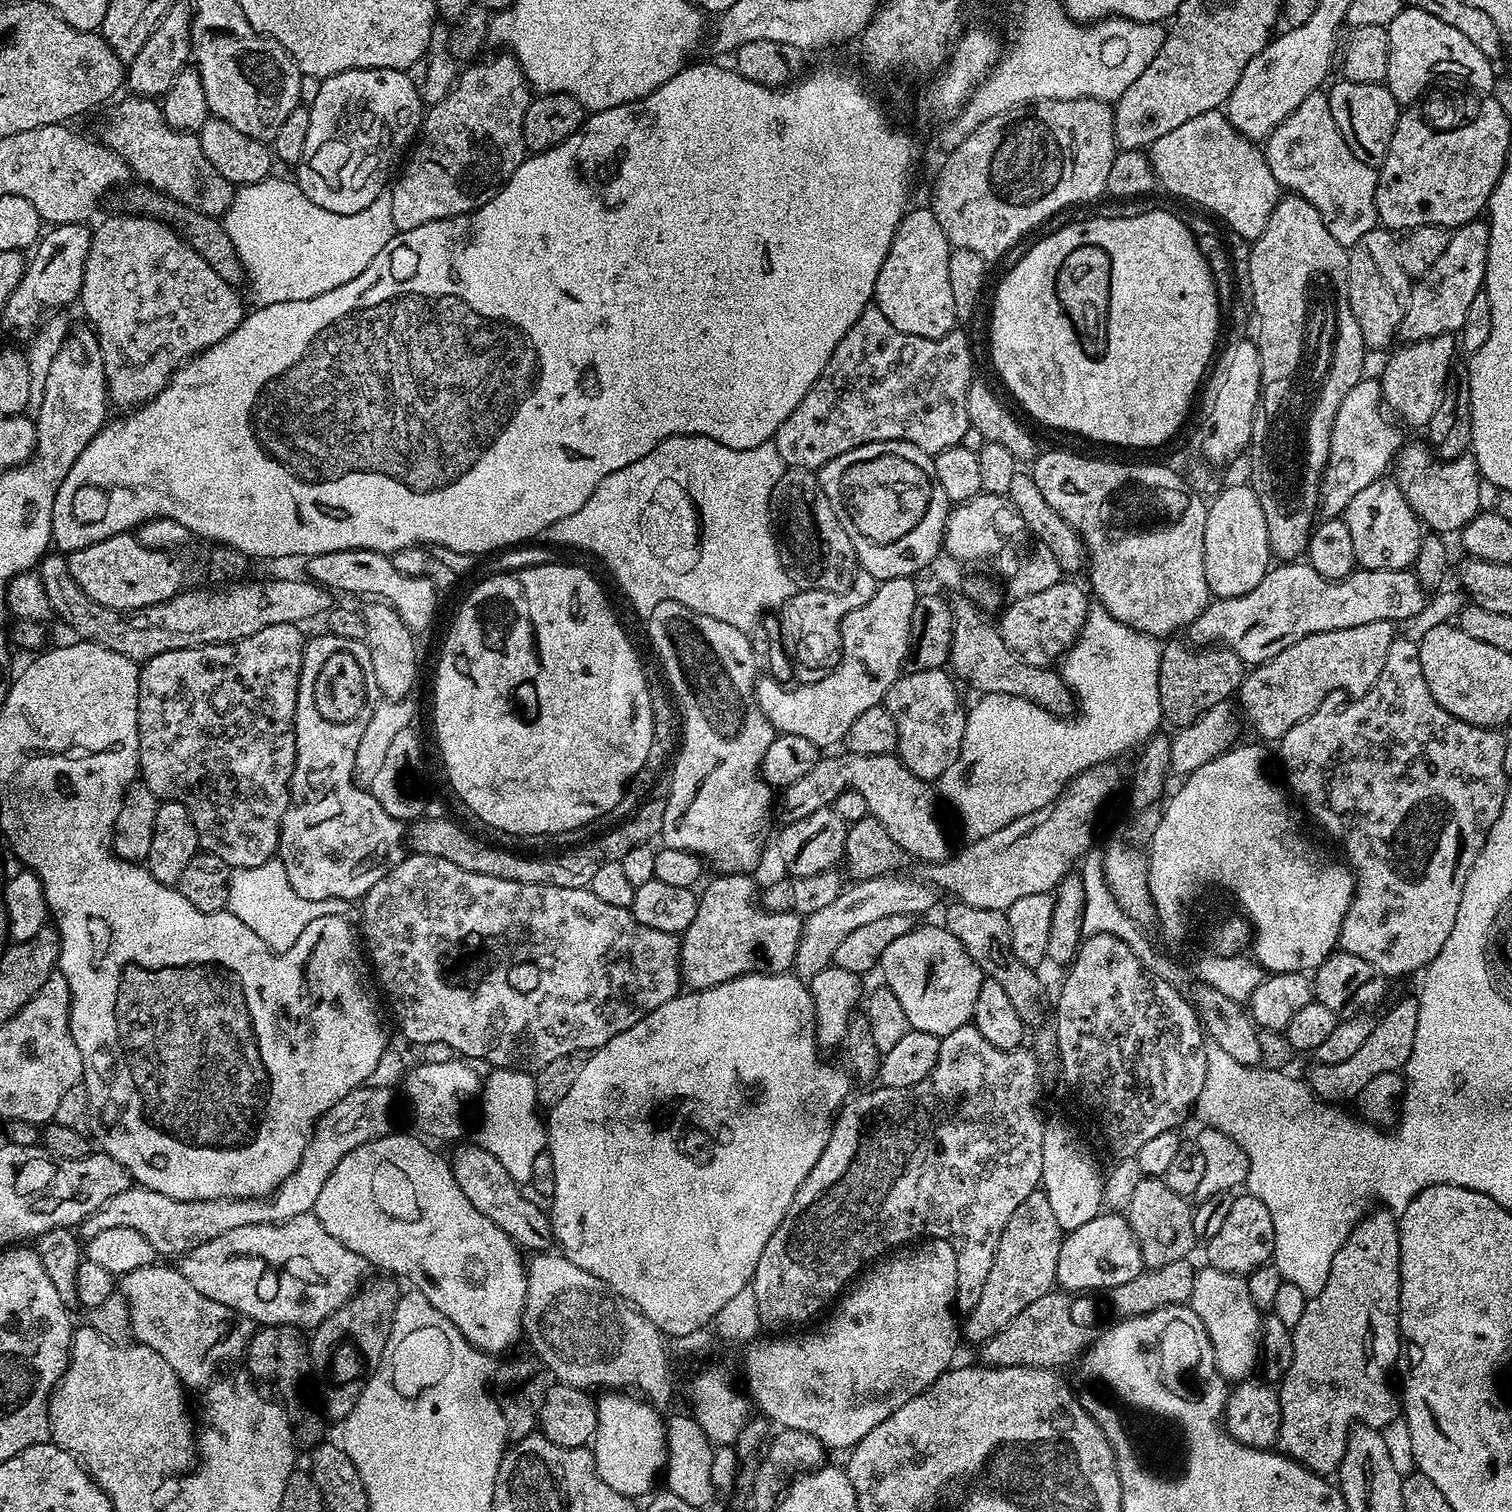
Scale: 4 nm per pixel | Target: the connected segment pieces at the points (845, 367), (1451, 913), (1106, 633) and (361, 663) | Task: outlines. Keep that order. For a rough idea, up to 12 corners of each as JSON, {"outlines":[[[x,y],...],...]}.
{"outlines":[[[869,306],[774,443],[819,470],[863,444],[963,445],[972,344]],[[1396,639],[1278,741],[1354,873],[1339,947],[1386,978],[1450,938],[1510,791]],[[1089,607],[1058,668],[1084,716],[967,709],[938,781],[968,838],[1162,724],[1161,641]],[[304,645],[278,859],[302,899],[359,901],[406,828],[357,780],[382,699],[368,645]]]}

